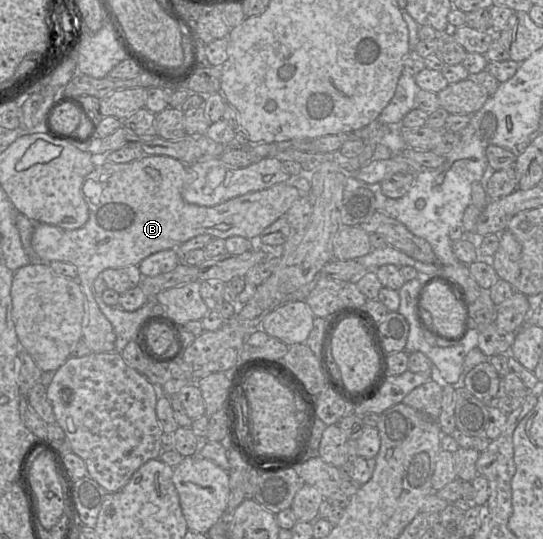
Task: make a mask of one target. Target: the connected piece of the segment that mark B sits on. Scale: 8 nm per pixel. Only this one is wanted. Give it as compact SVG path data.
M144 155L126 162L104 162L89 173L81 186L83 198L88 205L88 220L78 229L63 229L47 223L36 223L31 245L40 261L69 262L76 266L77 277L85 295L85 315L83 318L82 340L92 353L112 352L115 350L115 332L112 324L101 312L92 291L93 282L102 271L138 265L153 253L176 249L184 242L198 235L227 239L243 237L257 242L263 231L278 218L285 216L289 208L300 196L300 191L287 182L277 183L269 188L253 191L229 199L221 204L206 207L186 202L182 197L183 188L191 181L191 168L183 162L164 155Z

